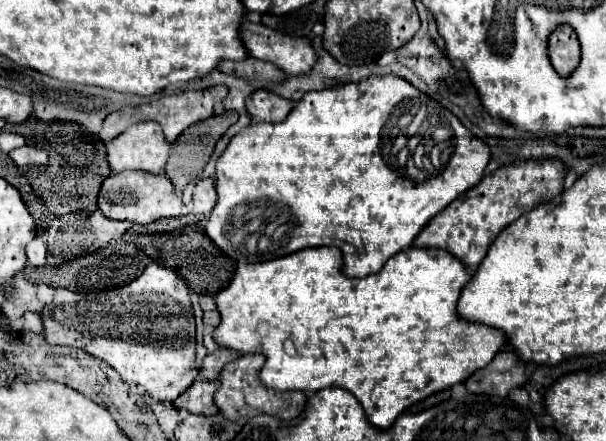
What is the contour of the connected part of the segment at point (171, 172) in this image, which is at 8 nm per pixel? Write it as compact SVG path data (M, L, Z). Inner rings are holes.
M226 110L224 114L220 116L212 116L208 120L202 120L190 128L186 128L182 132L182 136L178 136L178 140L172 144L172 150L170 150L170 158L168 158L168 164L166 164L166 176L172 180L176 192L182 192L194 178L198 178L206 166L206 162L210 160L212 152L214 152L214 144L216 140L238 120L238 114L236 112L230 112Z

